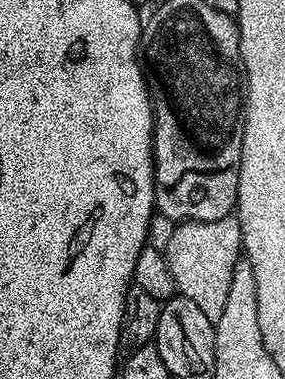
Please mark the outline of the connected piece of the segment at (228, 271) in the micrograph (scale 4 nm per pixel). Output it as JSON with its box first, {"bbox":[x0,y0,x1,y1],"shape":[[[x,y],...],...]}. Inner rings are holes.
{"bbox":[165,214,243,324],"shape":[[[232,214],[213,222],[184,220],[174,227],[165,252],[177,292],[198,305],[207,319],[216,324],[227,305],[234,267],[243,253],[241,223]]]}

